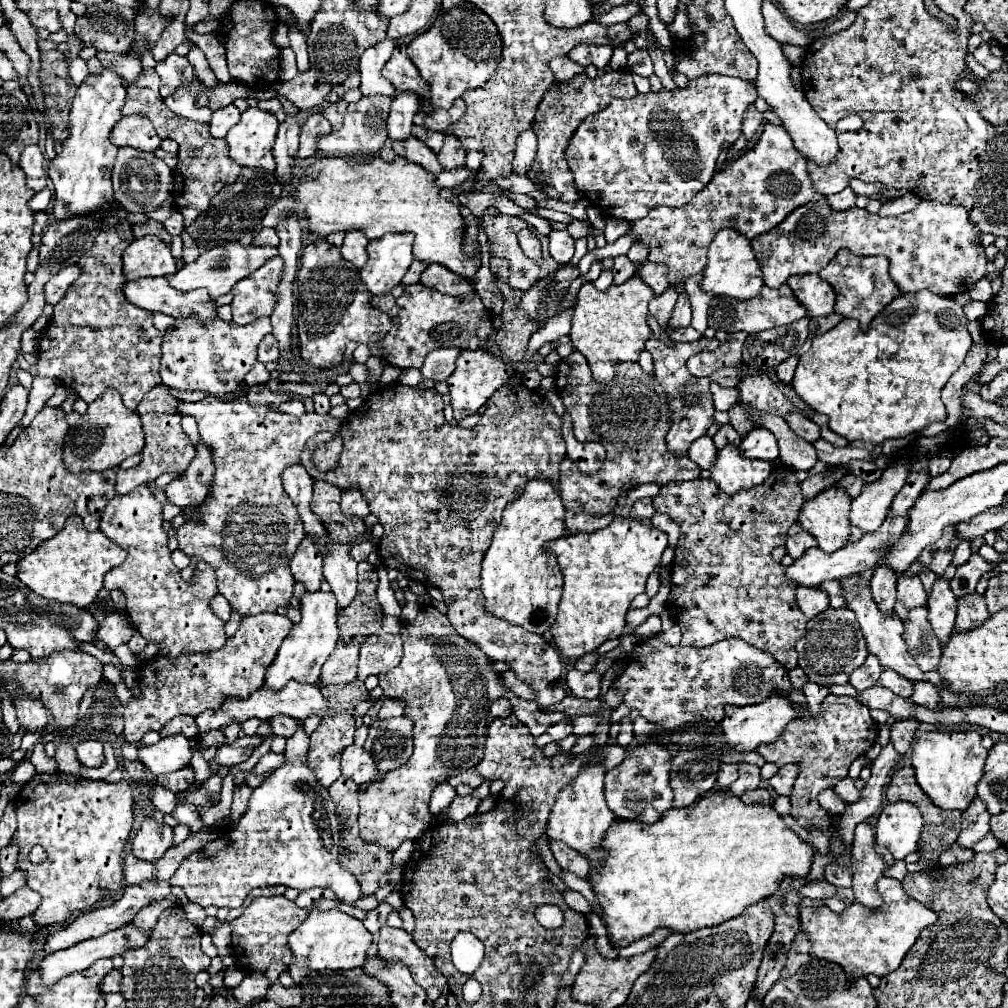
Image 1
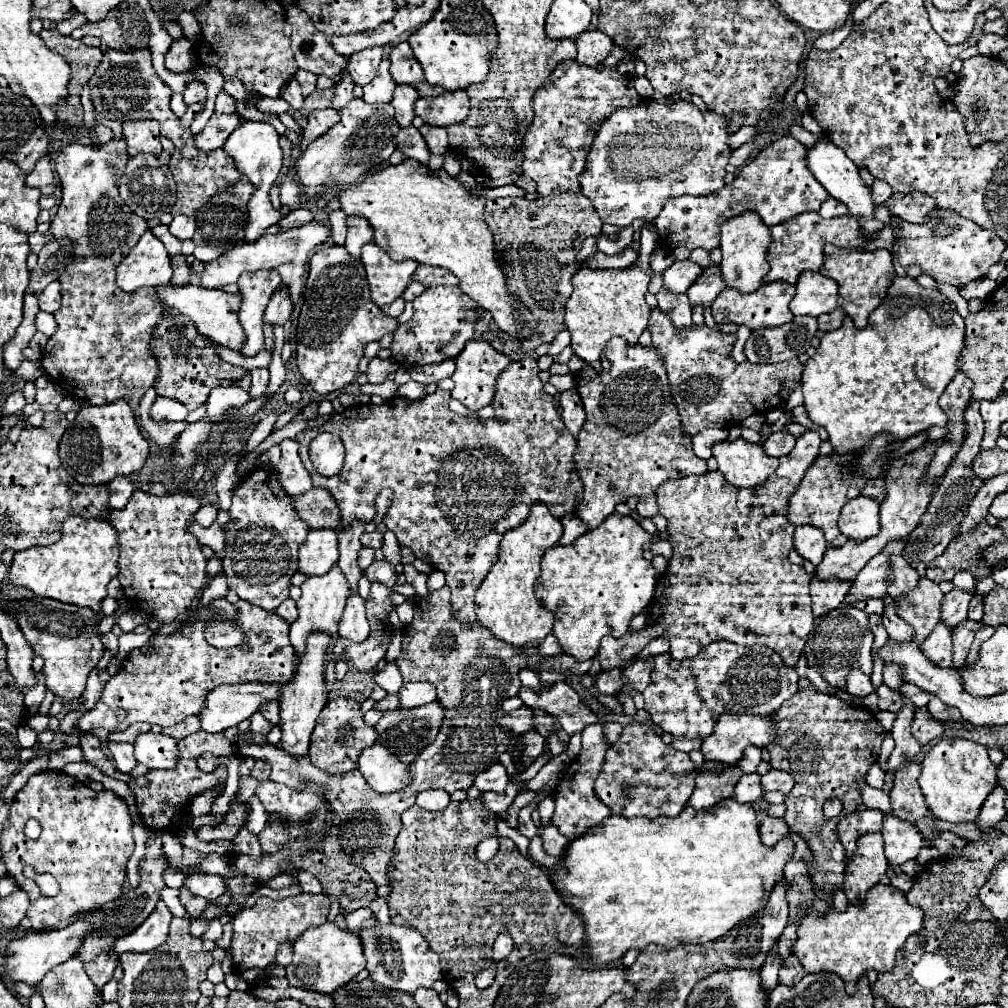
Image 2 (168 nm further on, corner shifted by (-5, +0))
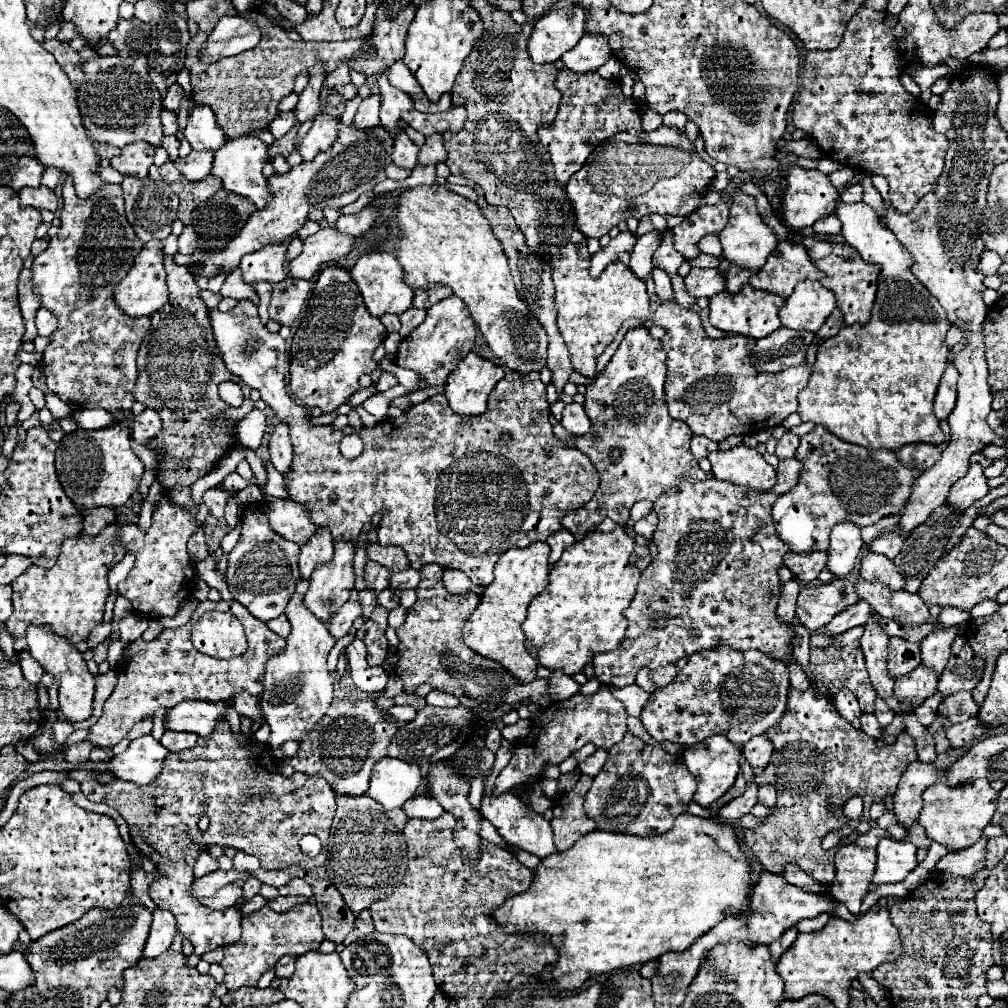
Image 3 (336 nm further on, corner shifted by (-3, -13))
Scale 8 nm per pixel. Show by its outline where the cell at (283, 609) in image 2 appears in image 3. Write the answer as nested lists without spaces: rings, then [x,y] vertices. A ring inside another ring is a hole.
[[[279,615],[279,617],[271,619],[271,621],[267,621],[267,627],[269,627],[273,633],[281,635],[281,637],[287,637],[287,635],[289,635],[289,631],[291,631],[289,621],[287,621],[287,617],[285,617],[285,615]]]

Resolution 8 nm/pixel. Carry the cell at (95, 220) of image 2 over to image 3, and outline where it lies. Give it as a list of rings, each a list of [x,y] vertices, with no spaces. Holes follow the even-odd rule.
[[[67,177],[63,185],[63,211],[61,211],[61,227],[57,237],[51,237],[49,247],[39,253],[33,261],[33,291],[37,293],[41,305],[49,309],[57,321],[57,331],[49,337],[49,345],[43,351],[43,375],[47,379],[49,391],[53,391],[65,403],[79,405],[83,409],[101,407],[109,411],[117,421],[125,421],[131,417],[131,405],[135,403],[131,389],[137,381],[137,367],[135,357],[145,333],[151,327],[149,317],[131,319],[119,311],[113,301],[113,287],[127,275],[133,259],[141,251],[143,243],[137,239],[133,227],[125,219],[123,211],[123,197],[121,185],[105,183],[97,197],[107,201],[91,201],[91,199],[77,199],[73,181]]]

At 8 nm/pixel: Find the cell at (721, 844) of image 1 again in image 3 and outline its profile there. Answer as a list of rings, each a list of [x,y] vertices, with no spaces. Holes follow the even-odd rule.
[[[683,813],[675,819],[675,825],[671,831],[655,837],[633,837],[633,835],[621,835],[621,833],[607,833],[607,831],[593,831],[591,835],[581,837],[569,851],[555,851],[553,855],[541,859],[541,863],[533,871],[533,883],[525,893],[519,893],[517,897],[505,899],[501,907],[493,911],[495,921],[509,933],[517,935],[543,935],[551,941],[553,947],[557,947],[559,959],[551,965],[551,975],[559,991],[575,991],[579,989],[585,979],[599,975],[599,973],[609,973],[613,969],[629,969],[633,965],[643,965],[647,961],[659,959],[663,953],[669,951],[685,951],[689,945],[705,935],[709,929],[713,929],[719,921],[723,921],[727,915],[741,915],[749,911],[749,895],[751,895],[751,879],[749,879],[749,863],[739,847],[737,833],[733,831],[731,823],[721,823],[717,819],[701,819],[689,813]]]

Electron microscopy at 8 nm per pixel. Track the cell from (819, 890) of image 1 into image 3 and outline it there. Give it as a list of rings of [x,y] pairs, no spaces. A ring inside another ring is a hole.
[[[813,687],[807,691],[789,689],[789,707],[767,735],[775,749],[769,765],[755,777],[755,783],[777,787],[777,807],[769,811],[763,823],[759,821],[757,827],[747,829],[747,833],[743,831],[743,843],[771,873],[781,875],[787,863],[795,863],[813,879],[831,885],[835,877],[835,847],[825,851],[821,847],[823,837],[837,829],[843,835],[843,843],[857,839],[859,821],[847,819],[843,805],[851,797],[877,801],[893,795],[901,773],[917,759],[915,739],[901,733],[895,745],[877,747],[873,737],[855,729],[833,709],[831,697]]]

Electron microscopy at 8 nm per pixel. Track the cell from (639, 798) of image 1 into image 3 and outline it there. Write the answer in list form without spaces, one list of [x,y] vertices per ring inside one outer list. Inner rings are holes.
[[[627,733],[621,743],[615,743],[609,749],[607,763],[593,779],[593,785],[585,795],[585,813],[601,831],[637,837],[661,835],[673,827],[675,817],[687,811],[695,789],[697,781],[685,767],[681,755],[673,755],[661,745],[649,745]]]

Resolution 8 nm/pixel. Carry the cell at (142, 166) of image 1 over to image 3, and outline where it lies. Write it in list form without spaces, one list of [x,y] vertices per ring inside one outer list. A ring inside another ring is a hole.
[[[125,177],[121,187],[123,187],[123,199],[125,199],[125,217],[143,243],[151,239],[165,239],[167,235],[171,235],[171,225],[177,219],[179,199],[167,183],[153,181],[153,179]]]

